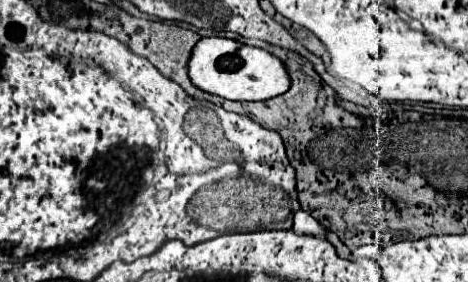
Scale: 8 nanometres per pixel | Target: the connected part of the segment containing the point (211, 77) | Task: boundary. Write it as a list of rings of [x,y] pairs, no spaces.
[[[204,37],[194,45],[188,59],[188,77],[198,89],[232,101],[270,99],[290,87],[286,67],[278,57],[226,37]]]

